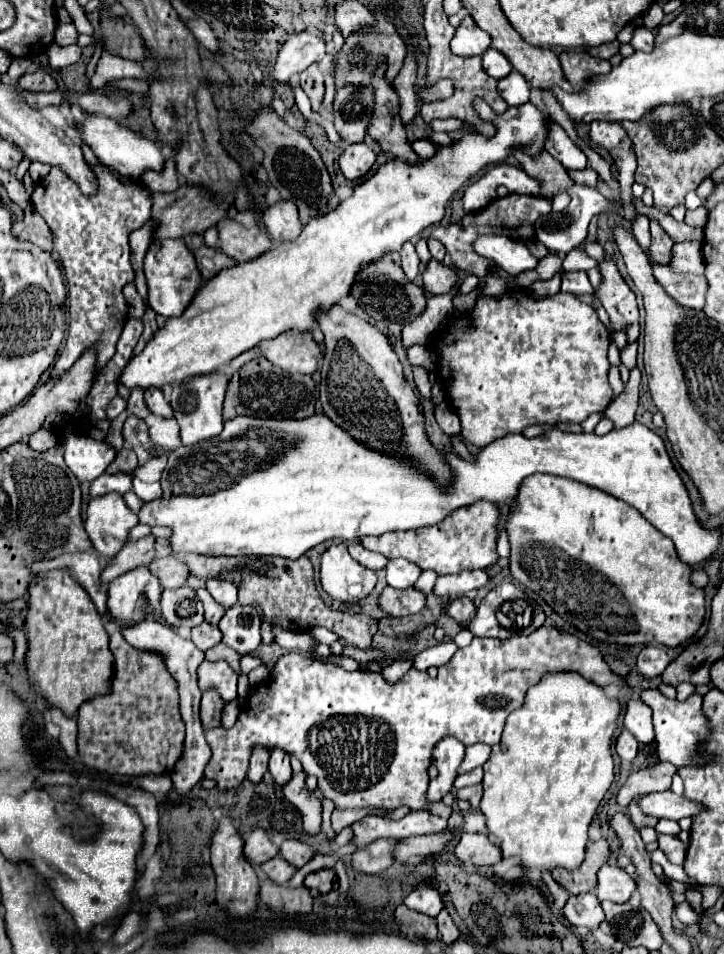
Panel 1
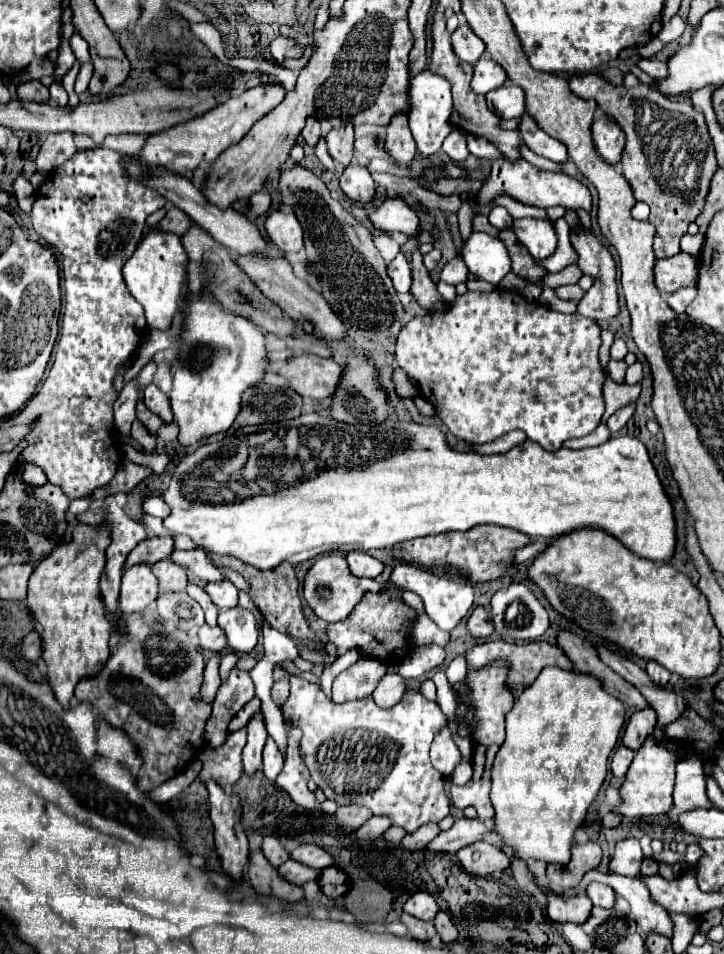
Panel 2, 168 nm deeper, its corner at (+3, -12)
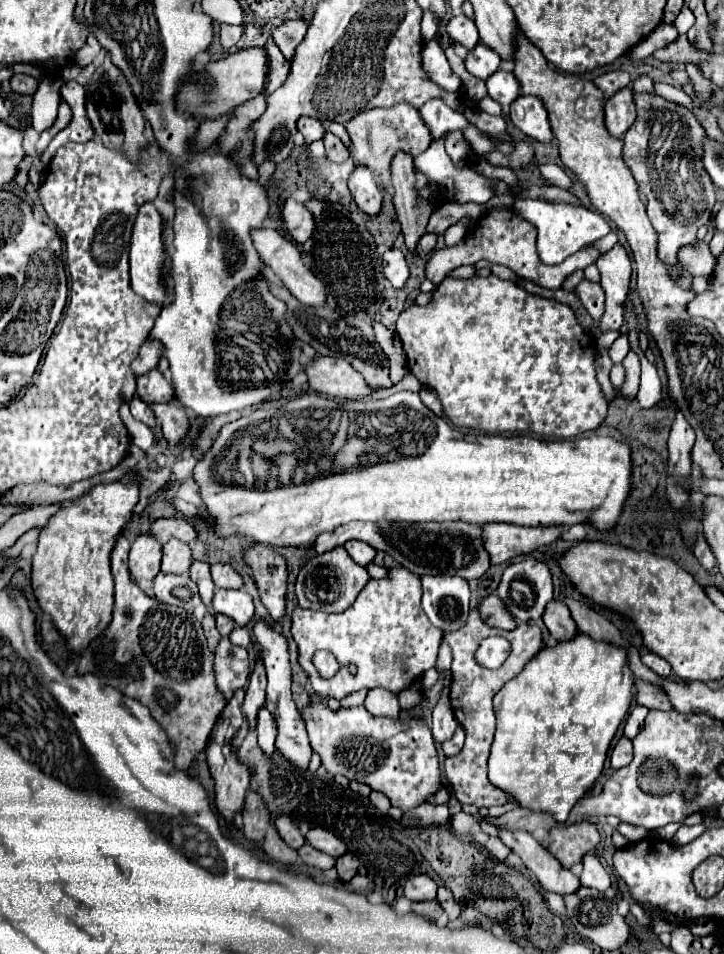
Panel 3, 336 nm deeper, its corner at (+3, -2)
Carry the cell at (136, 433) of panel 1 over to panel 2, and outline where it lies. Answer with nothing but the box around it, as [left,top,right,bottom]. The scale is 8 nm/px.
[130,419,156,453]

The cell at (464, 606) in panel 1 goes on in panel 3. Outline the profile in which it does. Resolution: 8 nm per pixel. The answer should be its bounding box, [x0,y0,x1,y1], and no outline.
[478,593,516,631]

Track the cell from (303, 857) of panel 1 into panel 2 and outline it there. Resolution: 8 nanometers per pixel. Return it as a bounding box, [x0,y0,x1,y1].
[290,845,334,869]

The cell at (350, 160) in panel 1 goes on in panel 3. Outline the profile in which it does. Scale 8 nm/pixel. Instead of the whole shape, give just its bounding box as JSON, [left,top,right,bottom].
[348,167,382,217]

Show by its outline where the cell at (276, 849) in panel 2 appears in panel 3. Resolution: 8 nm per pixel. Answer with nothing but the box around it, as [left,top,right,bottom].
[274,815,306,849]

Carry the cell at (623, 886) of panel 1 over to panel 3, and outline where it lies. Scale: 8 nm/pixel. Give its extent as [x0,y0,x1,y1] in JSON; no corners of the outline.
[580,853,610,891]

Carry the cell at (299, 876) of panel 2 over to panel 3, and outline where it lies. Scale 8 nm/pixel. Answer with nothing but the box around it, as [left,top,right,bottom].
[298,843,336,869]

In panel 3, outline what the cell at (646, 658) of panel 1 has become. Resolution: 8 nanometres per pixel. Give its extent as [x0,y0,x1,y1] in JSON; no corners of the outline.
[642,653,672,679]

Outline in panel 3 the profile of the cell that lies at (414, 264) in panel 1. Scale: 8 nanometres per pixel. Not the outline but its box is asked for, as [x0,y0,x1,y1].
[382,249,408,289]

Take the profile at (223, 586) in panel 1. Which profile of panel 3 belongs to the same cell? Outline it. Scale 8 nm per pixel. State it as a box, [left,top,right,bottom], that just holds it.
[212,563,242,589]

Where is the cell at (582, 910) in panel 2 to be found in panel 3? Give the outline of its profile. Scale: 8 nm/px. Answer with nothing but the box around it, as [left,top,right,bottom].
[496,827,578,895]

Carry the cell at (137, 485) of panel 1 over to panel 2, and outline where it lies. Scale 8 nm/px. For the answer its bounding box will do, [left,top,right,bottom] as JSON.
[142,495,170,519]

